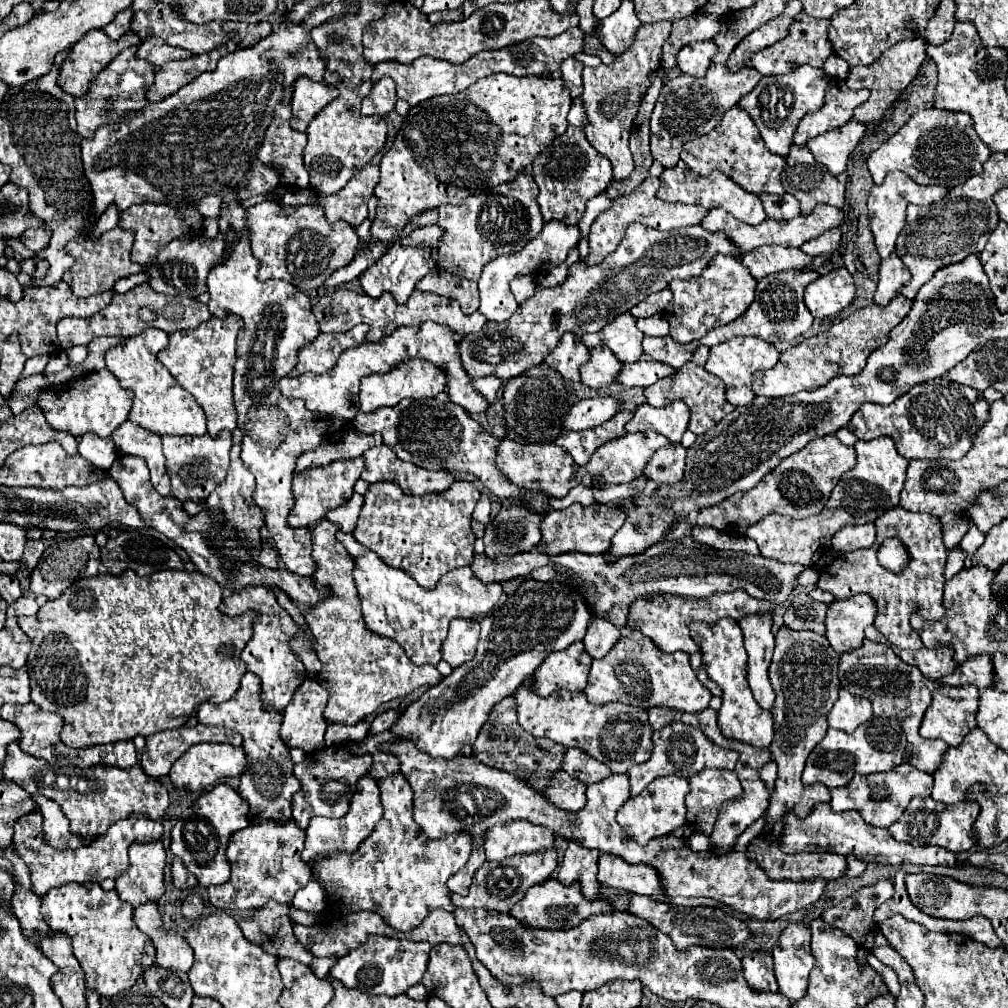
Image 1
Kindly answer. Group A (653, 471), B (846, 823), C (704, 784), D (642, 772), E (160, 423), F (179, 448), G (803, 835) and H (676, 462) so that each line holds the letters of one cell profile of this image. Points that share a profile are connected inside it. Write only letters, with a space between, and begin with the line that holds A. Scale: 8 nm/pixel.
A H
B G
C
D
E
F

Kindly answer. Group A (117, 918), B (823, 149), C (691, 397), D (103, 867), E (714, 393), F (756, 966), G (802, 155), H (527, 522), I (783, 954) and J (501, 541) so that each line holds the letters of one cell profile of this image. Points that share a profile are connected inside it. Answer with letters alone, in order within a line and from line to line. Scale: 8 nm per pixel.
A
B
C E
D
F
G
H J
I

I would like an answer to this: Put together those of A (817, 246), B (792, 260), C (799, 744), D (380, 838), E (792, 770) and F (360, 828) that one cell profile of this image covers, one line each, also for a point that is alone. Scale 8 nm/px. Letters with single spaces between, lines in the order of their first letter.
A
B
C E
D
F

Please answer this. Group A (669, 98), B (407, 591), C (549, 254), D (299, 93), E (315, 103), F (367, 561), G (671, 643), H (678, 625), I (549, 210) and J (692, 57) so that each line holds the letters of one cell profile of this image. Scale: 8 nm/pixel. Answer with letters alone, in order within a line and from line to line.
A
B F
C
D E
G H
I
J

